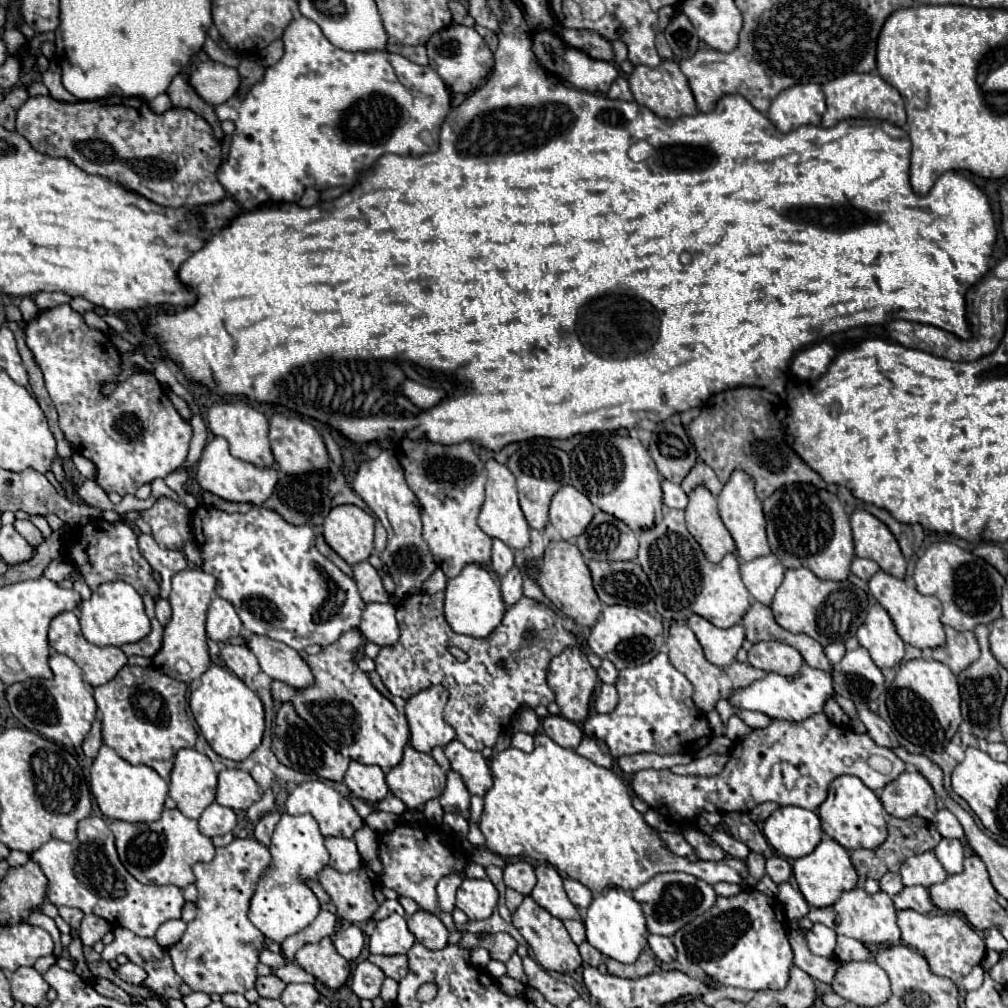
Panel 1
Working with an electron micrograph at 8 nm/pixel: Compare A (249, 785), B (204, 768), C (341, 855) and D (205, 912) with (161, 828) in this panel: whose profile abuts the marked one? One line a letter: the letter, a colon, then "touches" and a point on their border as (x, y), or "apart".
A: apart
B: touches (184, 814)
C: apart
D: touches (201, 861)

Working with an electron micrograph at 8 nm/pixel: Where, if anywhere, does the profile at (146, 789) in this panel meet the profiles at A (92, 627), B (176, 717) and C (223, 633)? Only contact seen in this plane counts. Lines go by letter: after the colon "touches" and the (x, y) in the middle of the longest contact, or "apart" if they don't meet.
A: apart
B: touches (135, 764)
C: apart

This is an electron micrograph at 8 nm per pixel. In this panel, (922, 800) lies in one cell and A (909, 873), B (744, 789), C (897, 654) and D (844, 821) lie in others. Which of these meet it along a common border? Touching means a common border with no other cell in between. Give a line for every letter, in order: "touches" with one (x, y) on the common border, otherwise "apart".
A: apart
B: touches (892, 780)
C: apart
D: touches (882, 804)

